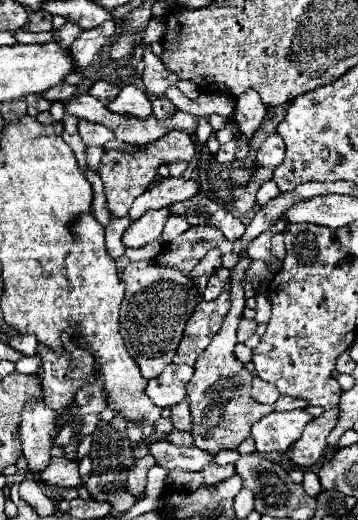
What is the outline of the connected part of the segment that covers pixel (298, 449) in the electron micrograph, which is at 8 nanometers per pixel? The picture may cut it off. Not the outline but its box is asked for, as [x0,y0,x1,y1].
[291,407,341,467]

